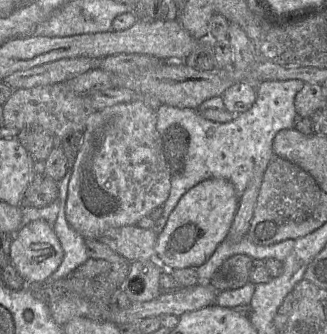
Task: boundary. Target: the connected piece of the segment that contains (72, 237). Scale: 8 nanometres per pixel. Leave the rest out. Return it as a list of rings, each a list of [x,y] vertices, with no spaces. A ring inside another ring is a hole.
[[[68,169],[65,176],[58,181],[60,203],[57,218],[53,224],[54,232],[64,251],[64,257],[57,270],[44,282],[54,282],[65,277],[89,258],[85,239],[70,226],[66,219],[66,200],[71,174]]]

